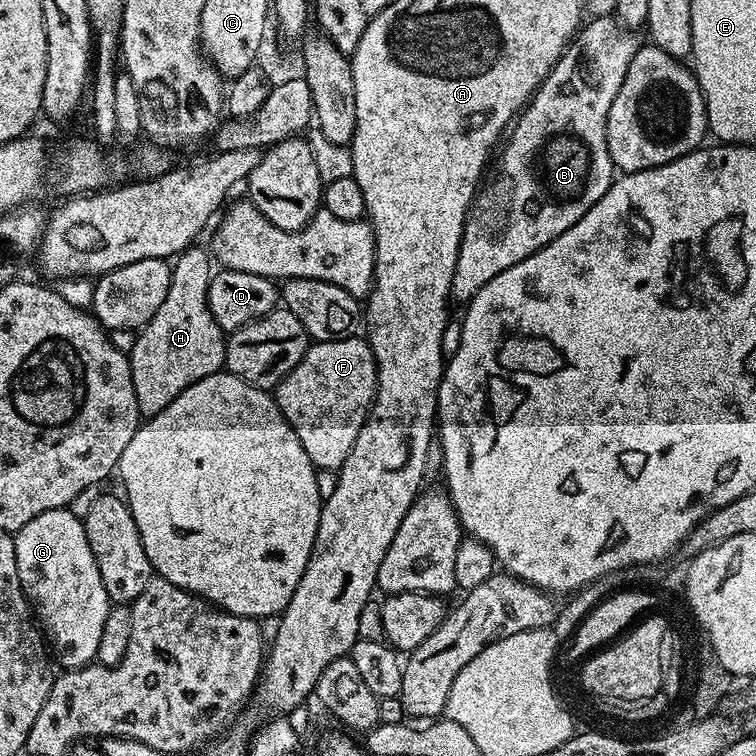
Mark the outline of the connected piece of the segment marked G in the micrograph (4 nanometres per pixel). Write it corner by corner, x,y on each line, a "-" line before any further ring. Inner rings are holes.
68,508
46,510
34,522
26,522
14,539
20,585
50,641
55,659
56,656
60,659
59,667
67,670
93,663
110,601
106,586
102,586
102,574
98,574
98,562
94,562
94,554
86,542
83,519

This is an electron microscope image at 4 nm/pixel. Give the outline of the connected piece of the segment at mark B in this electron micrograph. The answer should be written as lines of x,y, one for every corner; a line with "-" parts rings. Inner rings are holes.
615,18
589,19
576,33
572,43
560,55
560,61
552,67
548,77
537,88
535,96
528,101
526,107
519,113
518,119
511,125
510,131
502,144
504,153
500,156
500,173
497,174
496,181
489,188
486,186
479,191
476,199
472,202
468,220
464,223
464,233
458,250
458,262
454,266
454,278
452,279
451,299
453,301
467,302
472,300
474,294
478,294
478,290
482,290
482,286
486,286
486,282
490,282
490,278
498,278
498,274
502,274
502,270
510,270
510,266
522,262
530,254
534,254
540,248
554,242
554,238
566,234
566,230
570,230
570,226
574,226
574,222
578,222
578,218
582,218
582,214
586,214
586,210
590,210
590,206
594,206
594,202
598,202
598,198
602,198
602,194
606,194
606,190
610,190
614,179
614,165
606,142
606,122
610,114
610,106
614,106
614,98
618,98
618,90
622,90
626,70
630,70
630,62
642,46
642,40
639,40
636,36
639,35
635,31
621,28

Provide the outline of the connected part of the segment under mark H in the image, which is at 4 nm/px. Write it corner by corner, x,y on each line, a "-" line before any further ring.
193,246
175,257
170,290
166,290
162,306
158,306
154,318
136,332
128,361
141,417
158,415
182,390
224,368
226,333
214,322
208,309
208,284
214,275
214,264
209,253
205,249
204,252
200,246

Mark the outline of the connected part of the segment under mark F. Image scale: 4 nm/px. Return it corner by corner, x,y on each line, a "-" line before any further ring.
359,335
309,343
298,366
276,385
274,399
314,467
340,469
376,399
376,359
372,347

